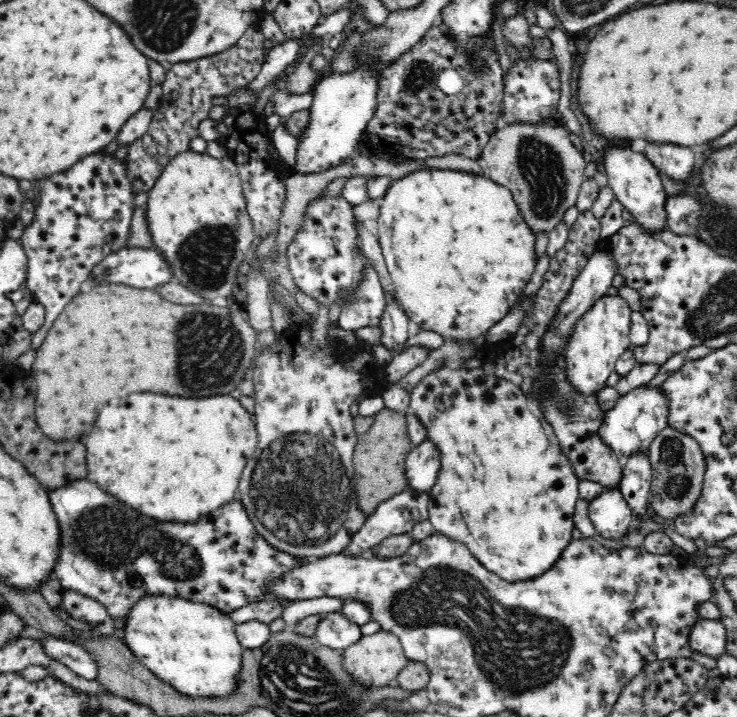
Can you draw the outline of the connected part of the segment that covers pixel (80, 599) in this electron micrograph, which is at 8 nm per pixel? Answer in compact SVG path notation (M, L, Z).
M69 588L63 590L63 606L72 618L78 618L90 624L102 623L109 616L107 608L101 602Z

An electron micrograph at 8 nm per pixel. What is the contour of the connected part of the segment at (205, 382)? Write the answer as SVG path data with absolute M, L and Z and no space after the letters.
M102 282L90 292L80 292L73 297L54 320L52 330L42 344L42 350L36 352L36 360L30 367L37 385L36 423L48 438L68 440L90 432L100 408L104 408L104 404L108 404L108 400L116 396L122 398L132 392L162 392L172 396L202 398L214 394L230 394L242 380L249 377L258 354L258 342L256 329L244 320L240 310L232 305L218 307L208 303L192 306L170 304L164 302L154 290Z

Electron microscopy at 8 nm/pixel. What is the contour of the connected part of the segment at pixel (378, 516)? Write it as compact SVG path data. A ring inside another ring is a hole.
M412 489L400 492L392 499L382 501L370 516L367 516L365 523L360 530L352 536L350 544L344 548L342 554L349 557L360 558L368 555L368 550L380 544L388 536L411 532L412 528L428 518L429 495L424 492L416 492Z

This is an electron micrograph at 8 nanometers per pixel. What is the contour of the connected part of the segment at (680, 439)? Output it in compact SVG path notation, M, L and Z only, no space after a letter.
M666 426L651 440L646 453L653 474L649 502L654 512L671 521L692 510L696 500L699 500L706 470L706 459L698 441L688 434Z

